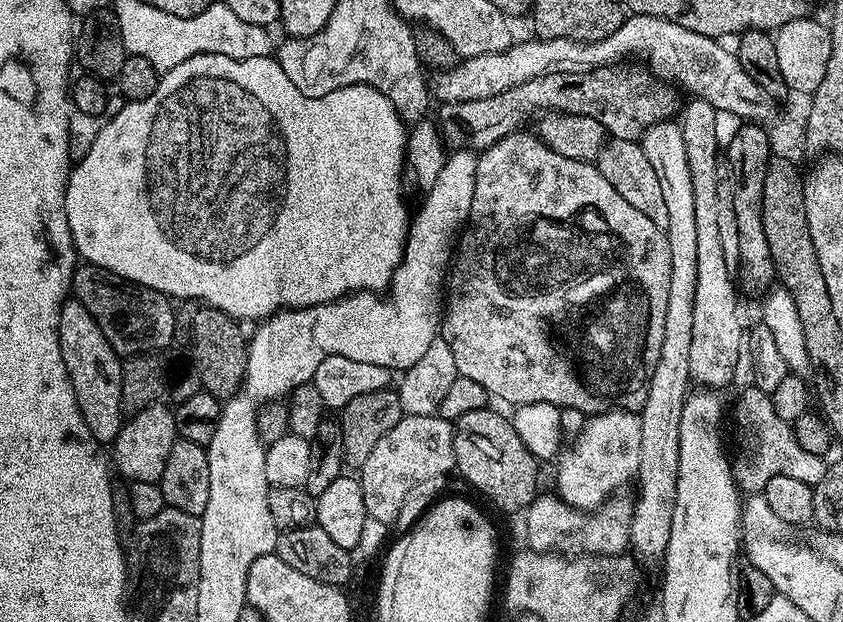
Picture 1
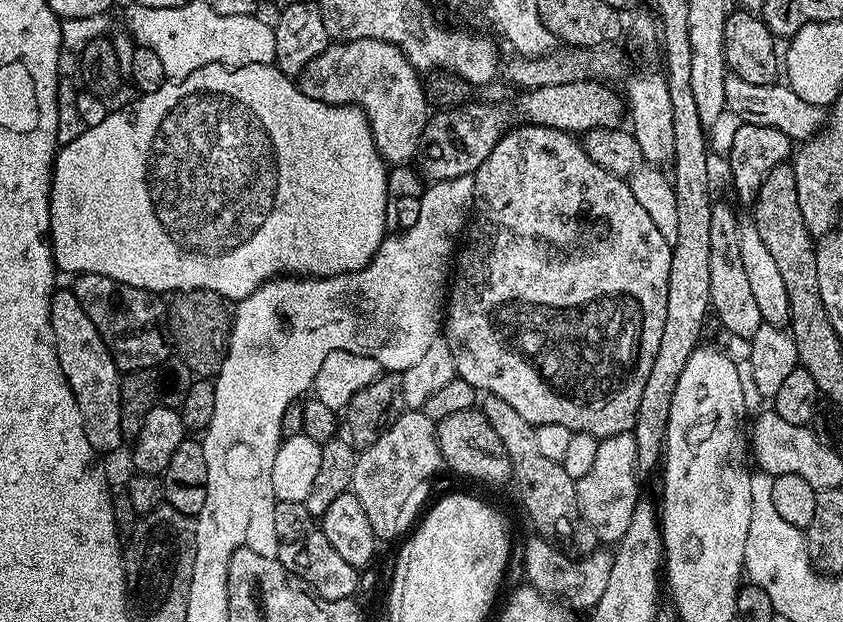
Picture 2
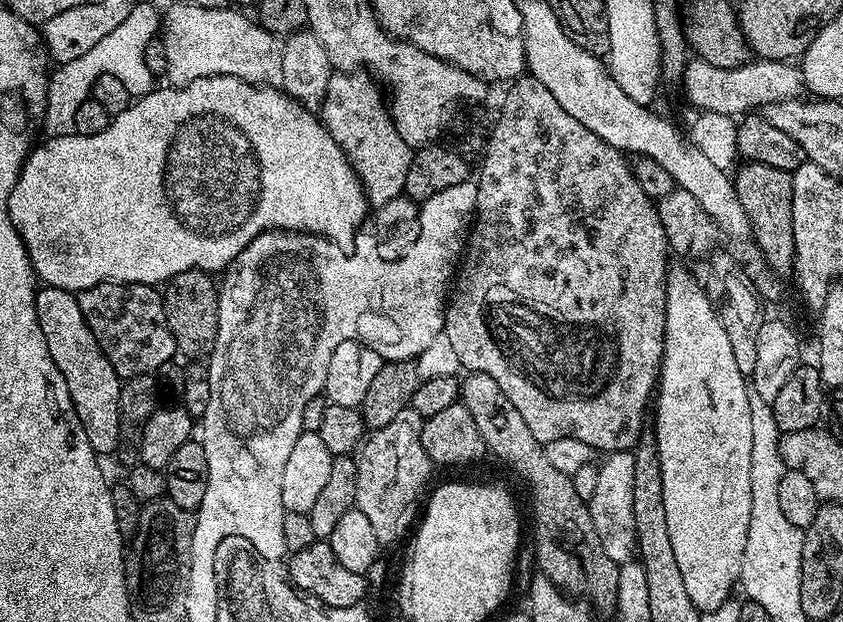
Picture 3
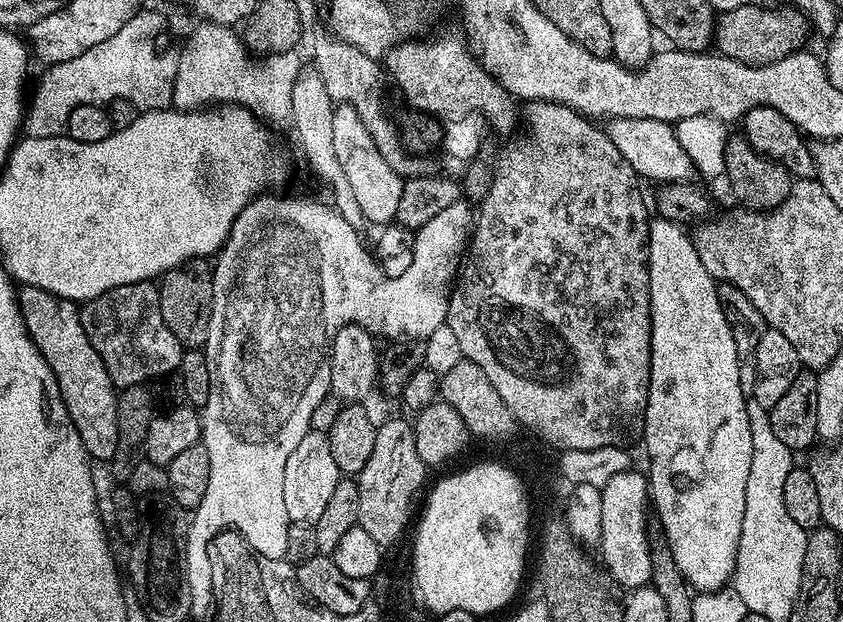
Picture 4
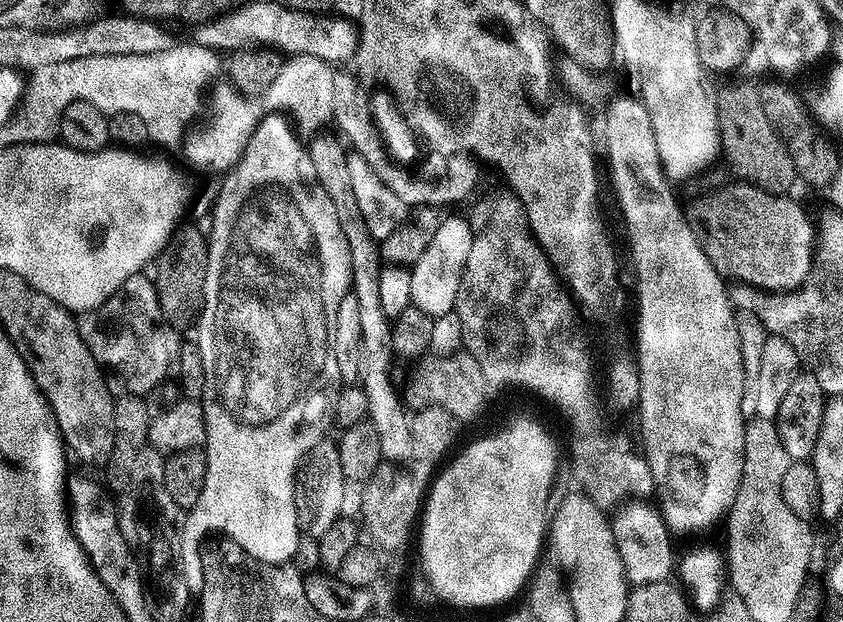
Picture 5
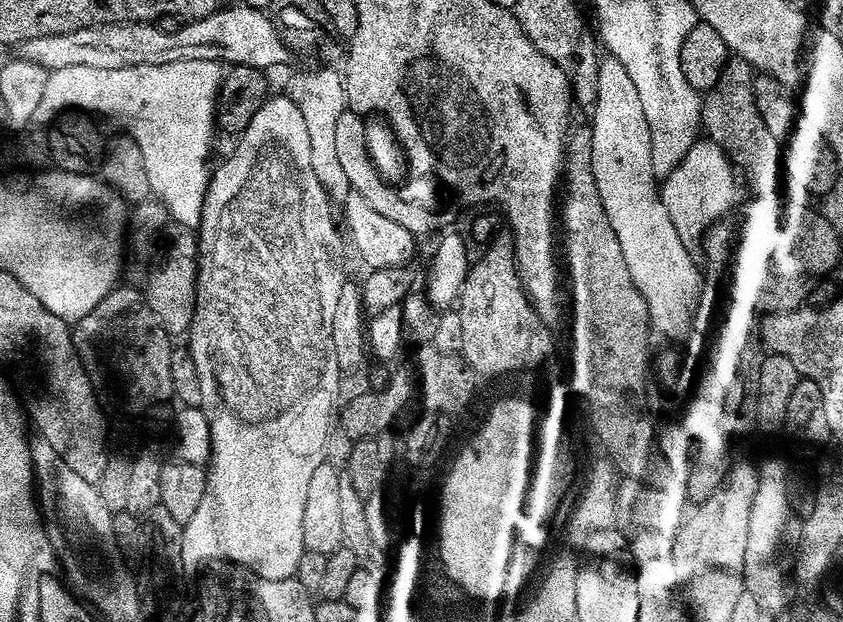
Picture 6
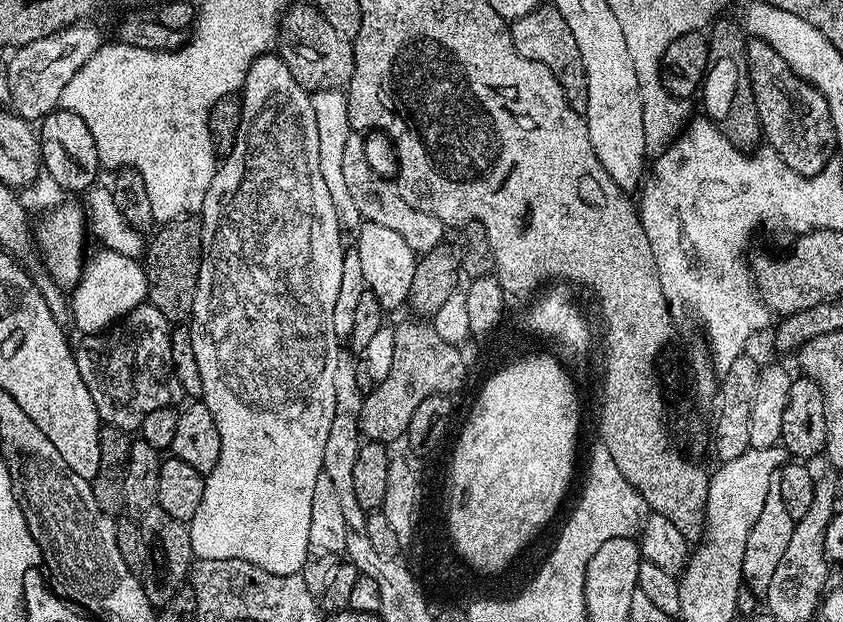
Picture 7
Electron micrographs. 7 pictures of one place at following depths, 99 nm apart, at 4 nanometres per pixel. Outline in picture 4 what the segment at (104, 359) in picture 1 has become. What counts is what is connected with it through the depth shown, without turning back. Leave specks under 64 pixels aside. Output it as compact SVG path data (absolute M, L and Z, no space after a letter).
M29 284L19 289L18 299L28 336L46 358L58 382L62 402L66 402L66 410L82 438L82 446L93 461L112 461L114 454L120 448L116 409L118 389L113 384L102 358L98 358L98 350L90 346L86 330L82 330L79 307L71 300L55 296L38 286Z

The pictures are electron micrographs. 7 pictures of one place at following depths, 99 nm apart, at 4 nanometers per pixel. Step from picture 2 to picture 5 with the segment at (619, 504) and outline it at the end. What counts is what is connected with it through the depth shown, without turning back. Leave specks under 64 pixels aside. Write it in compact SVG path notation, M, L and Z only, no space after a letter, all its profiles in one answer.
M652 502L625 503L615 513L617 516L613 515L610 520L614 542L618 546L618 554L622 558L624 577L632 586L662 582L671 577L672 570L674 572L674 560L672 564L673 533L669 532L664 517L660 515L659 507L655 503L648 503Z

